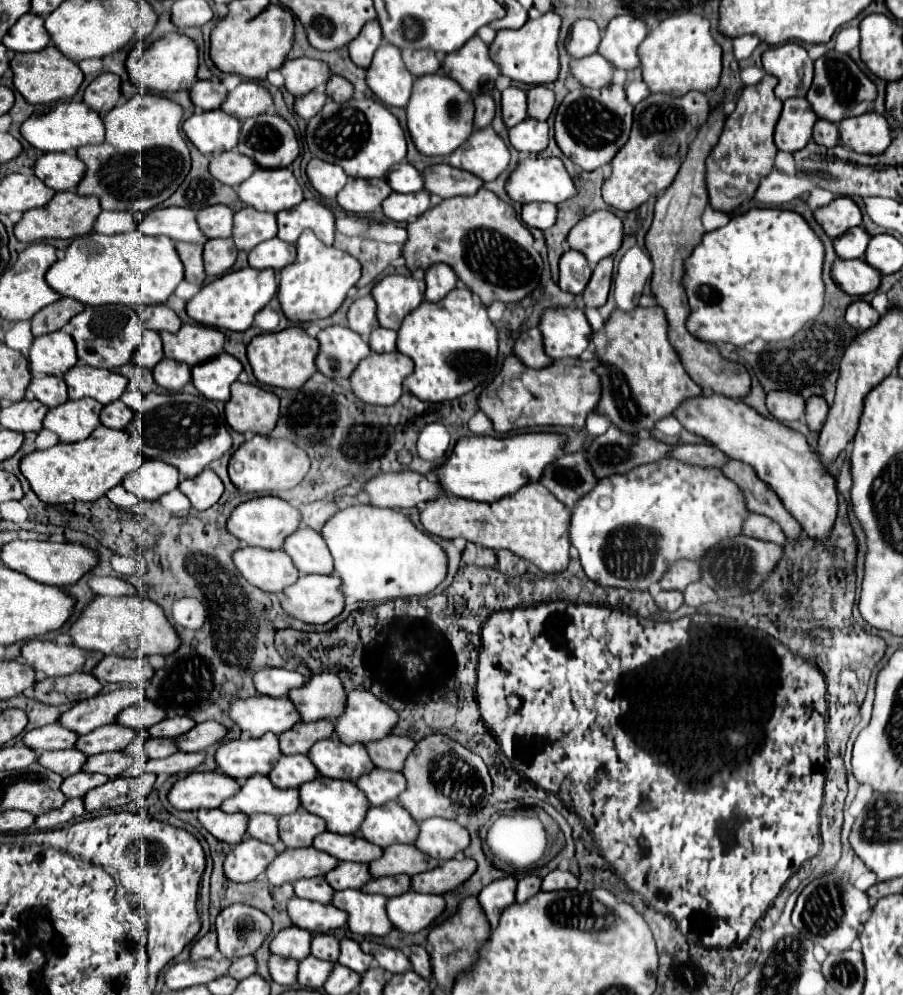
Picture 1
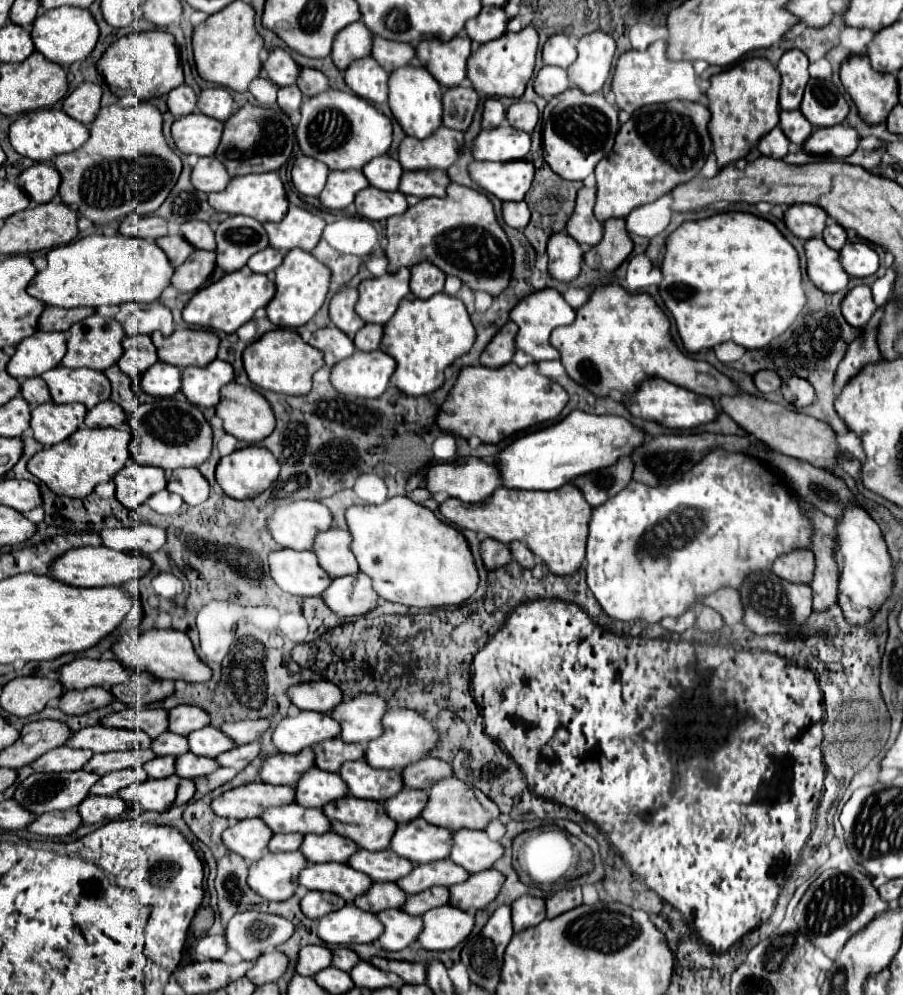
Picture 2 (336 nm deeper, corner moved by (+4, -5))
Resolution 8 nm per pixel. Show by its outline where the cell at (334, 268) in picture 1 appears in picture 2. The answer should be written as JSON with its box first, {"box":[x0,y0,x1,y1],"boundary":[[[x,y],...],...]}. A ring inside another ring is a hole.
{"box":[266,248,330,328],"boundary":[[[296,248],[290,250],[284,256],[282,264],[276,268],[274,282],[276,282],[276,294],[266,306],[270,322],[274,322],[280,328],[298,328],[304,326],[324,304],[328,294],[328,284],[330,284],[330,272],[310,252]]]}

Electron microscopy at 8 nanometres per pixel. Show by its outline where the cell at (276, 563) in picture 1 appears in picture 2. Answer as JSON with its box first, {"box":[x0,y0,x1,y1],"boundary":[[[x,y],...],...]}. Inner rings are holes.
{"box":[270,548,332,596],"boundary":[[[282,548],[270,554],[270,574],[284,592],[294,596],[320,596],[332,584],[332,578],[318,564],[316,554],[310,551],[310,548]]]}

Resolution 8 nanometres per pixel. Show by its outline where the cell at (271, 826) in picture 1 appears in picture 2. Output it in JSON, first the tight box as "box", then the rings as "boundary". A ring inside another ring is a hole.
{"box":[268,834,304,852],"boundary":[[[274,834],[268,848],[272,852],[294,852],[300,848],[302,840],[304,840],[304,836],[300,836],[300,834]]]}

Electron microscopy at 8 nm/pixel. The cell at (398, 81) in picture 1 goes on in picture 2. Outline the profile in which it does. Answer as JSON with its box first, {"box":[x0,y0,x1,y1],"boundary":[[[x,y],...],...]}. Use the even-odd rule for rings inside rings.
{"box":[344,56,388,104],"boundary":[[[372,56],[352,62],[344,72],[344,80],[356,96],[368,102],[380,104],[388,100],[388,72],[384,72]]]}

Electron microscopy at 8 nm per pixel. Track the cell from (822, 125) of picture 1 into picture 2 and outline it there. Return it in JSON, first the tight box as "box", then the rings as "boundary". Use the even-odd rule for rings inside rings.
{"box":[780,110,812,146],"boundary":[[[780,110],[780,128],[784,130],[784,136],[798,146],[804,144],[804,140],[812,132],[812,124],[804,118],[800,110]]]}

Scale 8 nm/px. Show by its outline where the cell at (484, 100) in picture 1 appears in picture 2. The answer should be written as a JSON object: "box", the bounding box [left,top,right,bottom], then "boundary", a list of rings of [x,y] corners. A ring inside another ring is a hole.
{"box":[442,86,478,132],"boundary":[[[470,86],[446,88],[442,102],[444,102],[442,124],[464,132],[470,126],[474,112],[476,112],[476,106],[478,106],[476,90]]]}

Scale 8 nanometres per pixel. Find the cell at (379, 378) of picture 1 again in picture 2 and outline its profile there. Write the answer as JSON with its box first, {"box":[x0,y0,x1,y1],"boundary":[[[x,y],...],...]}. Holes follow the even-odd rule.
{"box":[330,350,396,398],"boundary":[[[356,350],[354,356],[348,356],[340,360],[332,370],[330,370],[330,384],[344,396],[358,396],[358,398],[378,398],[384,394],[388,388],[390,376],[396,368],[396,362],[392,356],[384,354],[382,350],[372,350],[372,352],[360,352]]]}

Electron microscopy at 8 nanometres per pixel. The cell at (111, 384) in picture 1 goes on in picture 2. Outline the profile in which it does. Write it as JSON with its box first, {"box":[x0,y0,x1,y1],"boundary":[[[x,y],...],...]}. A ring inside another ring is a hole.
{"box":[42,366,110,410],"boundary":[[[56,366],[42,374],[56,404],[80,402],[88,410],[110,398],[110,382],[98,370]]]}

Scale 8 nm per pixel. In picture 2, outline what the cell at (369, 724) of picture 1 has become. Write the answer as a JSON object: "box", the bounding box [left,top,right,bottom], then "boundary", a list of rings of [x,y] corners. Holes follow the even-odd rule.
{"box":[366,708,440,770],"boundary":[[[392,708],[384,716],[384,734],[372,740],[366,748],[366,762],[372,764],[372,768],[402,770],[414,764],[416,760],[422,760],[424,756],[428,756],[436,748],[438,740],[440,740],[440,734],[436,732],[436,728],[428,720],[424,720],[424,716],[420,716],[416,710]]]}

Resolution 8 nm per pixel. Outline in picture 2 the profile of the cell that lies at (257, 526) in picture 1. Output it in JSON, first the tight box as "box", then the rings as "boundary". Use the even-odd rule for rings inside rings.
{"box":[268,500,332,550],"boundary":[[[296,500],[278,506],[268,528],[278,544],[294,550],[308,550],[318,532],[332,528],[332,512],[322,502]]]}

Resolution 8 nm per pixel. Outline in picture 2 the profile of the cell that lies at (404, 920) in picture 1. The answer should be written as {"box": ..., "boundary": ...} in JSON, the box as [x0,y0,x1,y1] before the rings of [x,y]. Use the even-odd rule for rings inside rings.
{"box":[418,904,474,950],"boundary":[[[450,904],[428,910],[422,920],[424,932],[418,936],[418,942],[426,950],[452,950],[464,942],[474,928],[474,914]]]}

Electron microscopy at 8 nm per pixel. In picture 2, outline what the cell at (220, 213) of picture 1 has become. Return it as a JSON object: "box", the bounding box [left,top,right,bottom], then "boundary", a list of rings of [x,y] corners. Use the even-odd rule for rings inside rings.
{"box":[180,220,216,250],"boundary":[[[190,220],[184,222],[180,226],[182,236],[198,250],[216,250],[216,242],[214,242],[214,232],[206,222],[200,220]]]}

